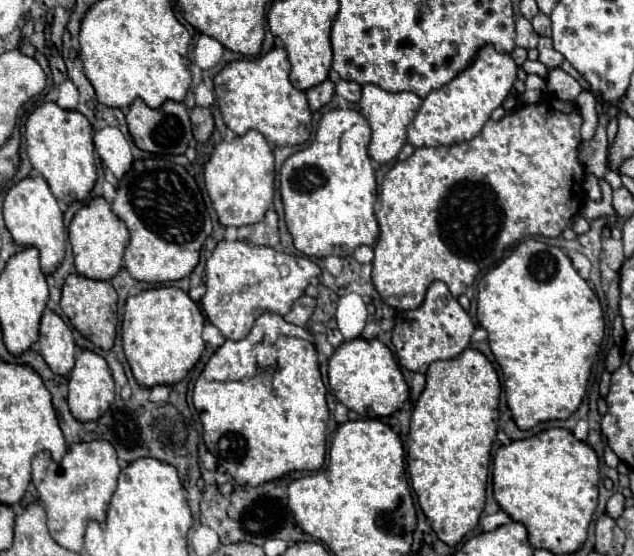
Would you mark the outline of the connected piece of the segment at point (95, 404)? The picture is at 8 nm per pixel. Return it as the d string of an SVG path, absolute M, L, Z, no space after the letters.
M80 351L68 377L68 407L74 419L88 423L106 413L114 401L114 379L106 361L92 353Z

